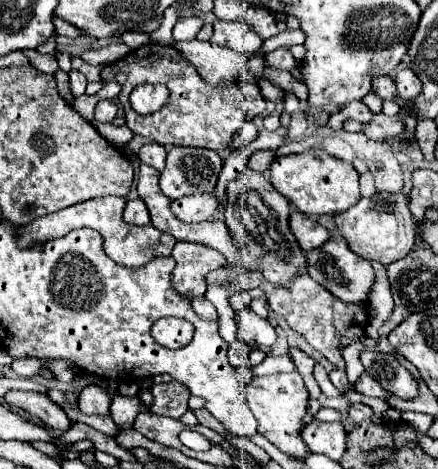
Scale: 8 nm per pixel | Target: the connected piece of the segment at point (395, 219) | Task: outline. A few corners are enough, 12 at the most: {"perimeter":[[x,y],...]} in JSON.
{"perimeter":[[383,191],[335,215],[351,251],[389,265],[413,249],[409,197]]}

